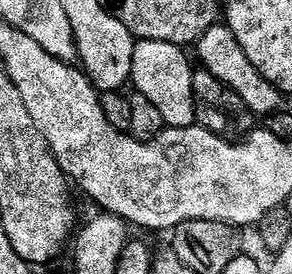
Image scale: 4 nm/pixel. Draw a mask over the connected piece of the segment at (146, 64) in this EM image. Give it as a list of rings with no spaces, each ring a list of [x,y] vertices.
[[[140,39],[134,45],[133,76],[131,86],[136,93],[147,96],[151,104],[163,115],[166,127],[187,128],[197,122],[197,109],[193,95],[194,63],[189,63],[189,58],[182,47],[164,42],[163,40]]]

